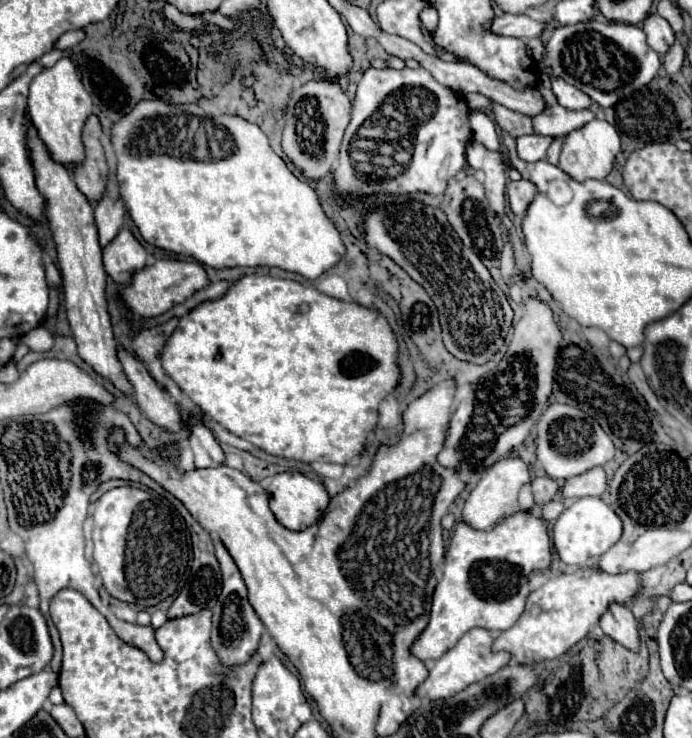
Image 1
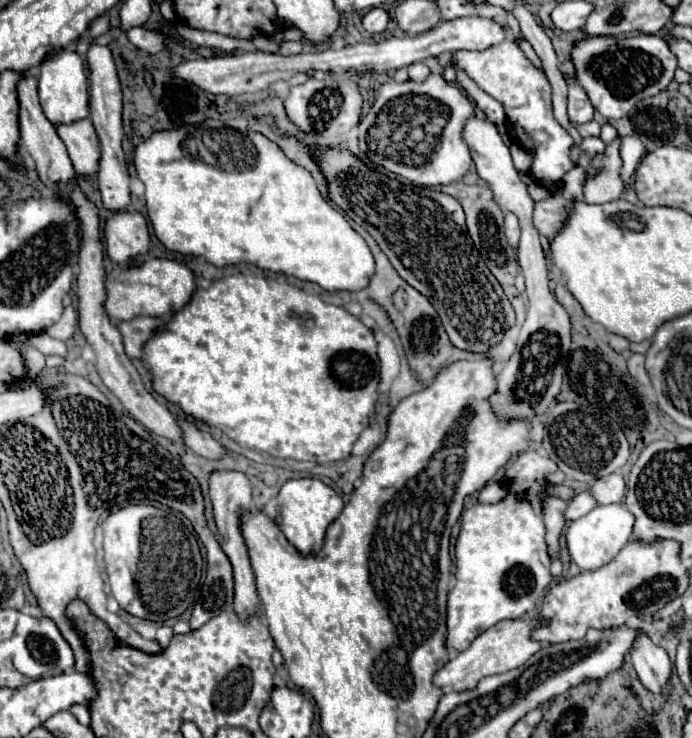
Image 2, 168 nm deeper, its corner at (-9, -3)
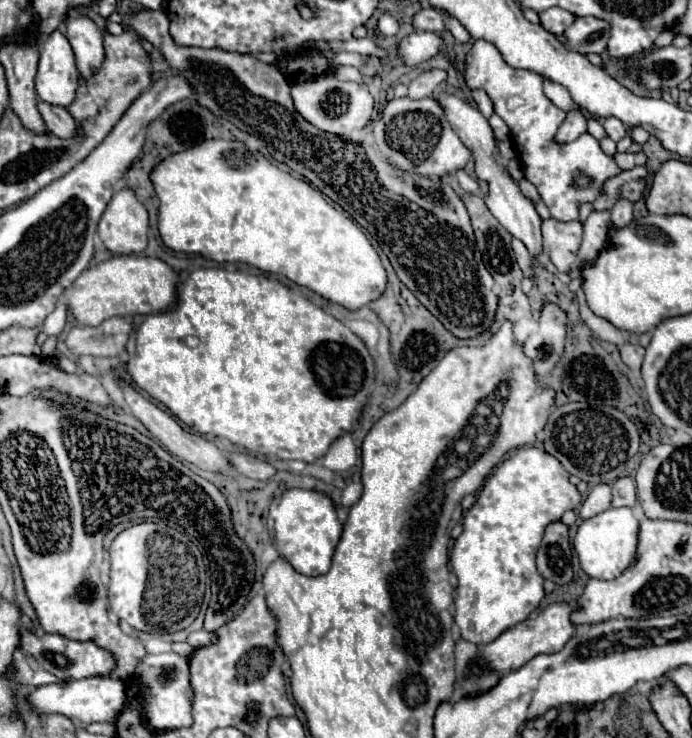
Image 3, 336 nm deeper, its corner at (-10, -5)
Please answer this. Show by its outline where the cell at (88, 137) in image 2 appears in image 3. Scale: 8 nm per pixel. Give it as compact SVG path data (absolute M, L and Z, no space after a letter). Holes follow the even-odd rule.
M39 102L39 112L41 112L47 128L55 136L59 136L59 138L75 138L79 134L77 122L73 120L73 116L69 114L67 108L55 108L51 104Z

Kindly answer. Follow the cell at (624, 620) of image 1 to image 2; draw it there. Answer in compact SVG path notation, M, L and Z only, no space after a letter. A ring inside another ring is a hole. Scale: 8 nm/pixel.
M644 632L636 638L632 648L632 664L642 686L654 694L666 694L672 676L672 664L664 648L656 646Z

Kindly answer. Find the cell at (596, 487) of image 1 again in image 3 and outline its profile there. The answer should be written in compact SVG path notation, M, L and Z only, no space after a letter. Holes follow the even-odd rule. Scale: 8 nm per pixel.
M621 476L619 480L615 480L611 484L611 492L613 492L611 506L633 506L637 502L635 480L629 476Z

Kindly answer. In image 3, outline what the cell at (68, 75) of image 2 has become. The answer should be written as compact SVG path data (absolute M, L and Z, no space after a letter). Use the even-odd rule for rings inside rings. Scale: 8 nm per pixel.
M53 32L41 42L39 72L35 78L37 94L43 102L67 108L79 88L75 54L63 32Z

